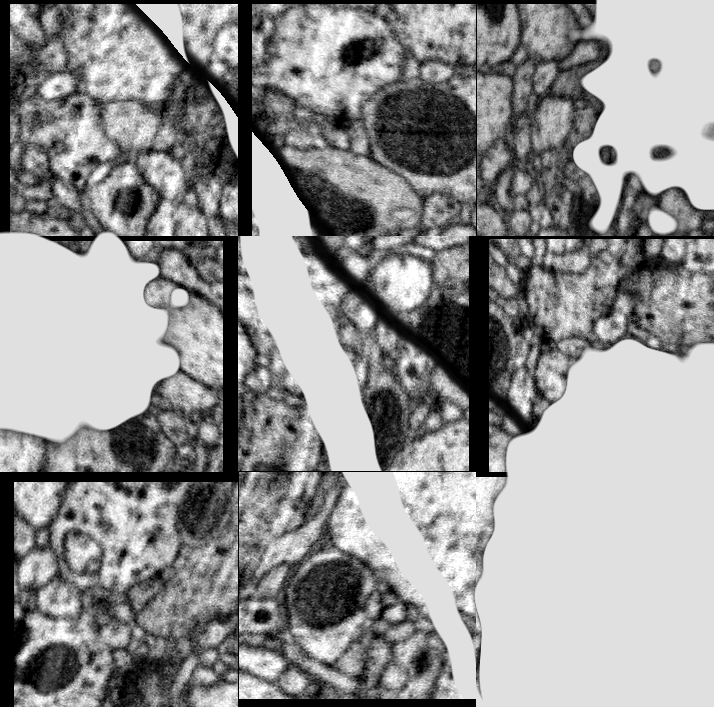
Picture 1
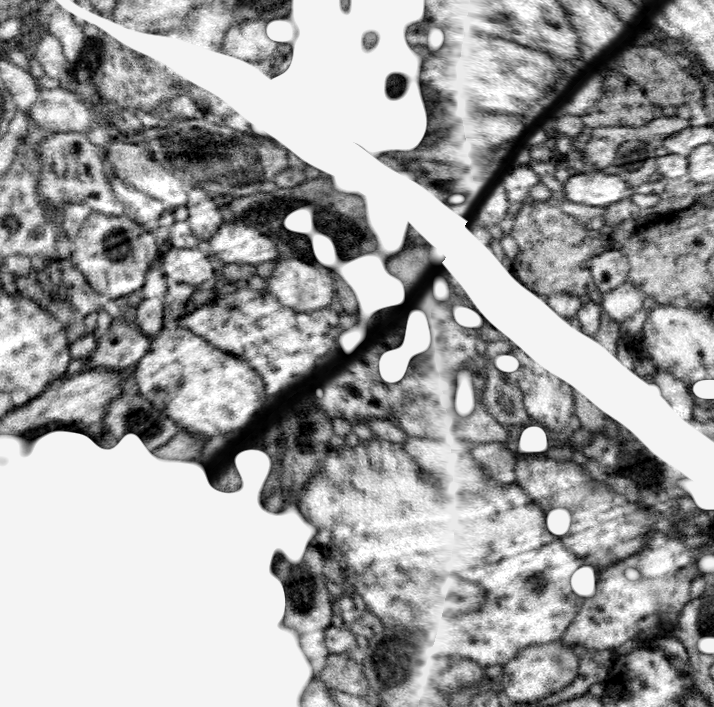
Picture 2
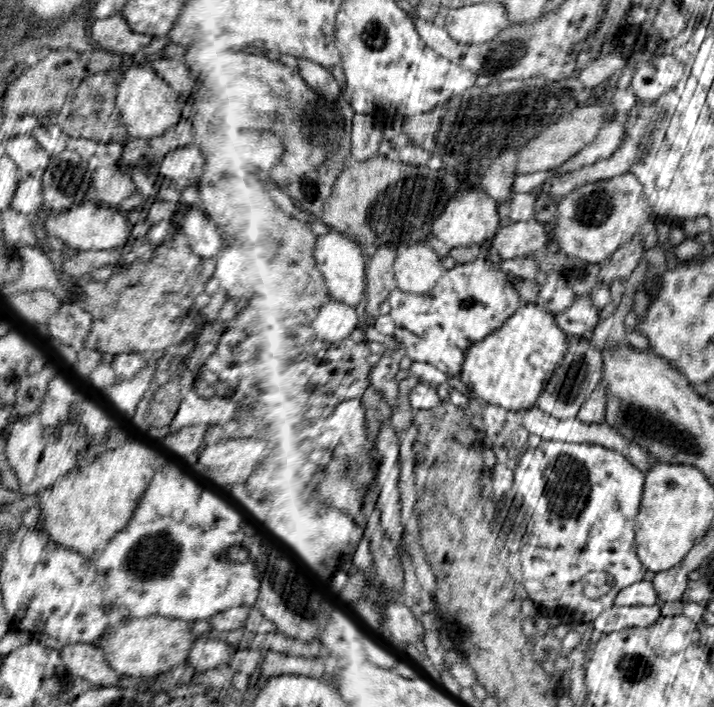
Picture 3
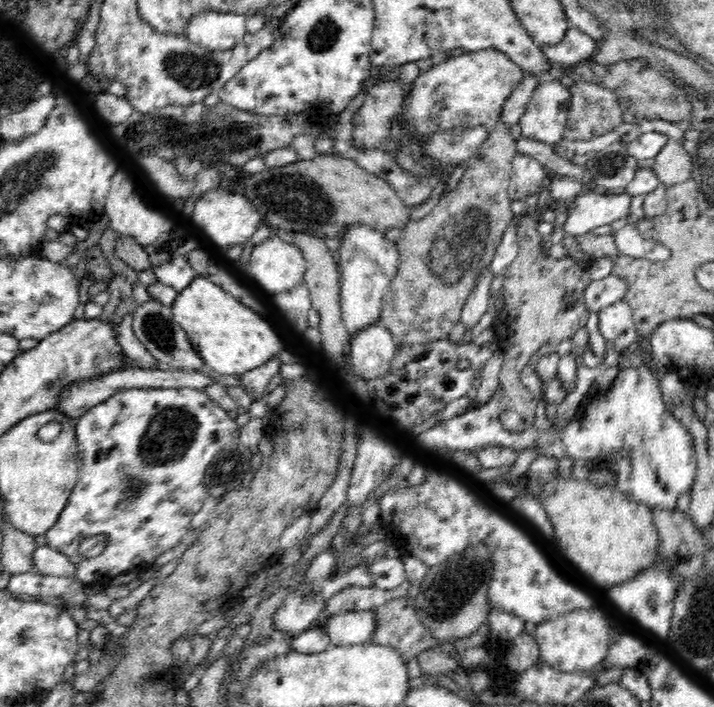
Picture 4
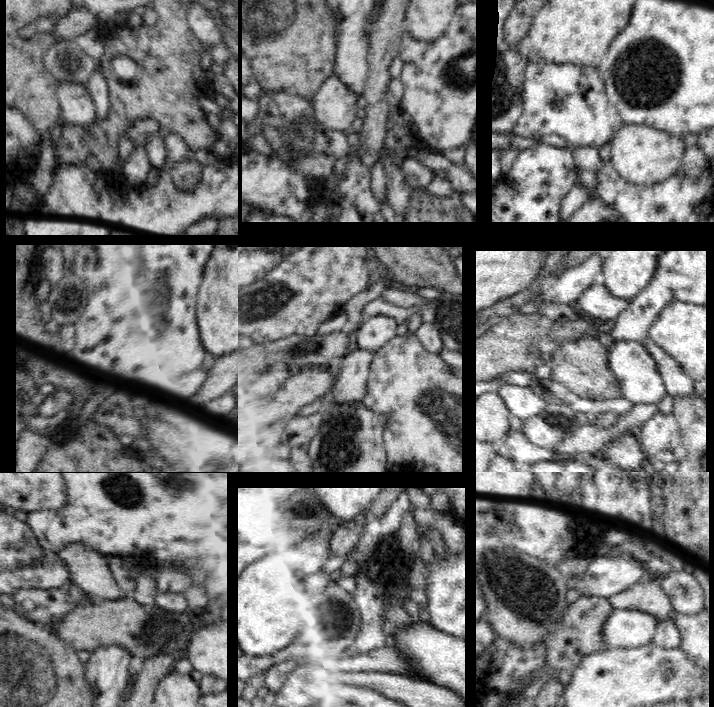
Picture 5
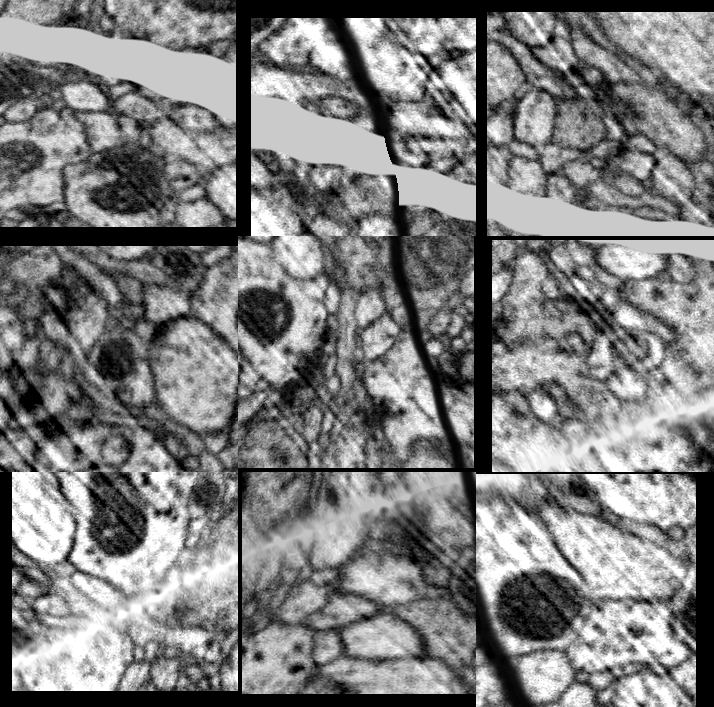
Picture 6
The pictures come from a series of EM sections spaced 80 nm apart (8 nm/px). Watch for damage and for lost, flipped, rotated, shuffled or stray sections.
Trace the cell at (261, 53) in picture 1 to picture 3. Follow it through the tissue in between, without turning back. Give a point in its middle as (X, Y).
(480, 22)

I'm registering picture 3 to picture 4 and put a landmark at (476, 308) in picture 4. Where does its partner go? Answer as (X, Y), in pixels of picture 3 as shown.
(236, 293)

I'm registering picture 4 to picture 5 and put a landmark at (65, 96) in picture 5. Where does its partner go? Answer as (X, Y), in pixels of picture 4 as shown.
(624, 314)

